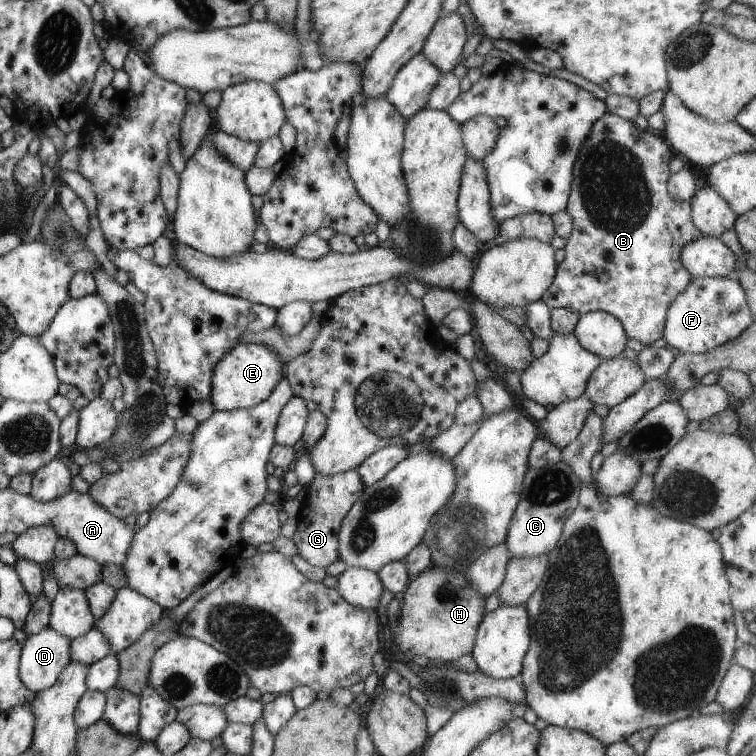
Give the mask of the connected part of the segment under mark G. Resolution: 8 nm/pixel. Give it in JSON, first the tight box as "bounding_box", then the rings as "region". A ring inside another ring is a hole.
{"bounding_box":[292,469,365,568],"region":[[[356,469],[336,474],[322,476],[316,472],[312,484],[307,488],[306,496],[299,514],[297,530],[292,537],[298,554],[312,566],[326,568],[338,558],[338,532],[342,519],[363,494],[365,486]]]}

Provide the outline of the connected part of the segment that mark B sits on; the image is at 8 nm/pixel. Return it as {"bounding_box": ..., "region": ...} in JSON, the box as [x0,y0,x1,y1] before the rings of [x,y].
{"bounding_box":[542,112,703,346],"region":[[[610,112],[604,114],[602,118],[599,118],[594,122],[594,126],[590,128],[590,136],[586,138],[586,142],[582,142],[582,147],[578,150],[578,158],[574,162],[574,170],[572,170],[572,186],[569,194],[567,211],[573,220],[573,229],[570,238],[568,238],[566,245],[564,246],[565,258],[562,262],[557,264],[557,272],[554,280],[551,282],[548,290],[544,292],[542,300],[548,308],[567,308],[578,314],[583,315],[590,311],[604,311],[612,314],[618,318],[624,325],[626,336],[629,339],[634,338],[648,346],[655,340],[663,338],[665,329],[666,312],[670,302],[682,292],[686,290],[686,286],[692,282],[693,276],[682,266],[680,262],[680,254],[682,248],[692,242],[696,238],[700,238],[703,232],[700,232],[692,220],[692,207],[691,201],[674,200],[670,198],[668,194],[668,179],[670,178],[670,170],[668,164],[670,159],[674,156],[674,150],[668,143],[666,138],[660,138],[656,134],[646,132],[645,129],[640,129],[632,121],[620,118],[618,115]]]}

